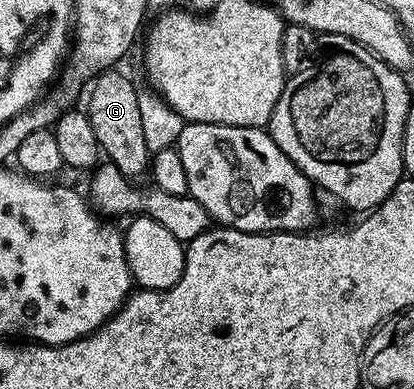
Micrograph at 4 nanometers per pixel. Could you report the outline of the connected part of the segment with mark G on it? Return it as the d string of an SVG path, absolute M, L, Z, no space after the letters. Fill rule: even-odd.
M109 70L100 73L92 81L87 96L86 111L90 126L94 126L94 134L98 134L100 151L106 157L107 163L118 166L118 170L122 170L122 174L129 178L140 178L136 176L142 175L143 172L145 175L150 168L150 153L146 138L142 134L137 85L132 85L120 70Z

